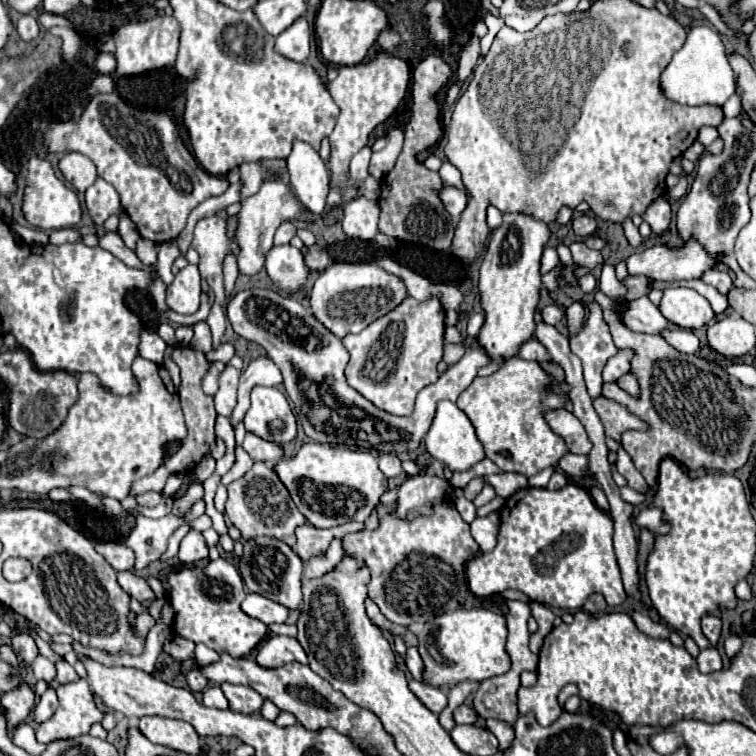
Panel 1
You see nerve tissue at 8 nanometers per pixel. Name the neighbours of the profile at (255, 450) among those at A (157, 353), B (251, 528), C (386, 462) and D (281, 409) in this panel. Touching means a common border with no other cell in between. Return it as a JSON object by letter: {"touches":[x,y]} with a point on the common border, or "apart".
{"A":"apart","B":{"touches":[263,461]},"C":"apart","D":{"touches":[265,439]}}

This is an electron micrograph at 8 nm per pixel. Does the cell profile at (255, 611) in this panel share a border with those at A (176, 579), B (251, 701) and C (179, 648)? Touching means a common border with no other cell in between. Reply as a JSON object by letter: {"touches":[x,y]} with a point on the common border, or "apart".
{"A":{"touches":[250,615]},"B":"apart","C":"apart"}

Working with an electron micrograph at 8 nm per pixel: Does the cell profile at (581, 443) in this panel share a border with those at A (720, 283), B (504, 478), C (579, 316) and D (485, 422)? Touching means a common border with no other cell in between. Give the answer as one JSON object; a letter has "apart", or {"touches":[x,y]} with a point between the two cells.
{"A":"apart","B":"apart","C":"apart","D":{"touches":[551,428]}}

